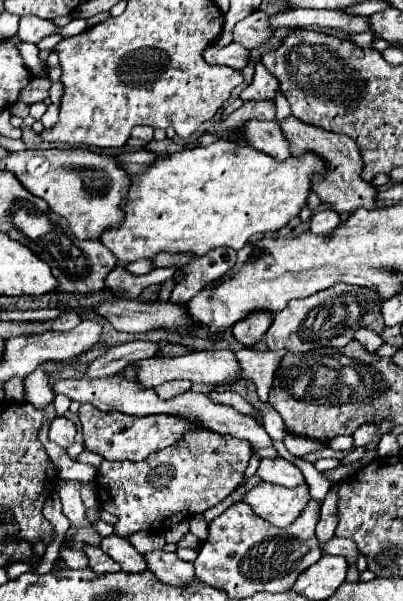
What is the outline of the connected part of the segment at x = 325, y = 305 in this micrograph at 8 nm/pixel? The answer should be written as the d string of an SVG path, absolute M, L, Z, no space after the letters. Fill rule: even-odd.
M338 283L308 299L290 301L290 305L274 315L264 341L270 351L286 349L290 353L304 353L316 347L342 347L354 339L354 333L358 329L380 317L380 307L382 301L378 301L378 295L374 291Z

